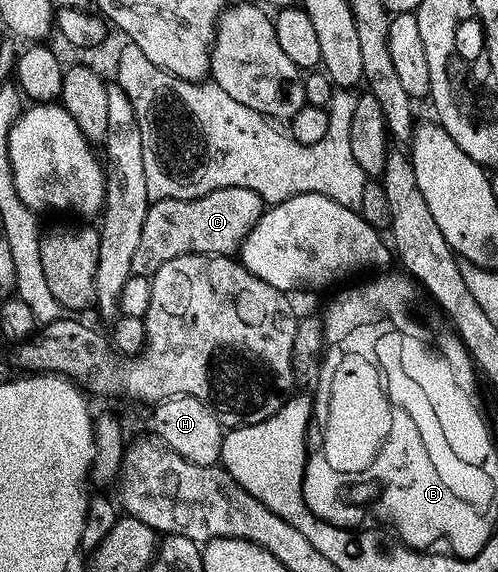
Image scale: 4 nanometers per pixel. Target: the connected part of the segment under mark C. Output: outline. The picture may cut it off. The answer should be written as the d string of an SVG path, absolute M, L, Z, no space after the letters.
M242 187L215 189L198 199L158 199L150 202L147 221L143 221L143 233L135 249L133 274L152 277L159 265L167 265L171 257L232 256L259 221L262 210L261 195Z

